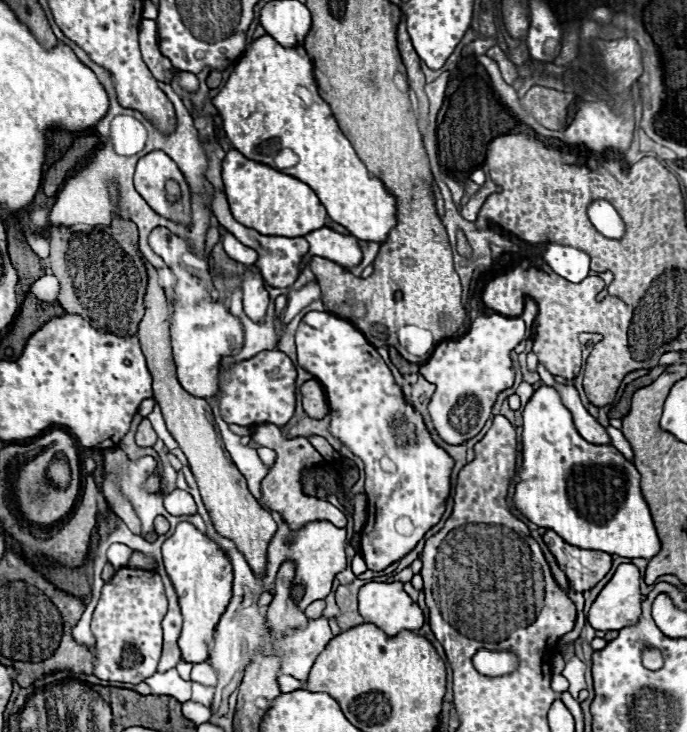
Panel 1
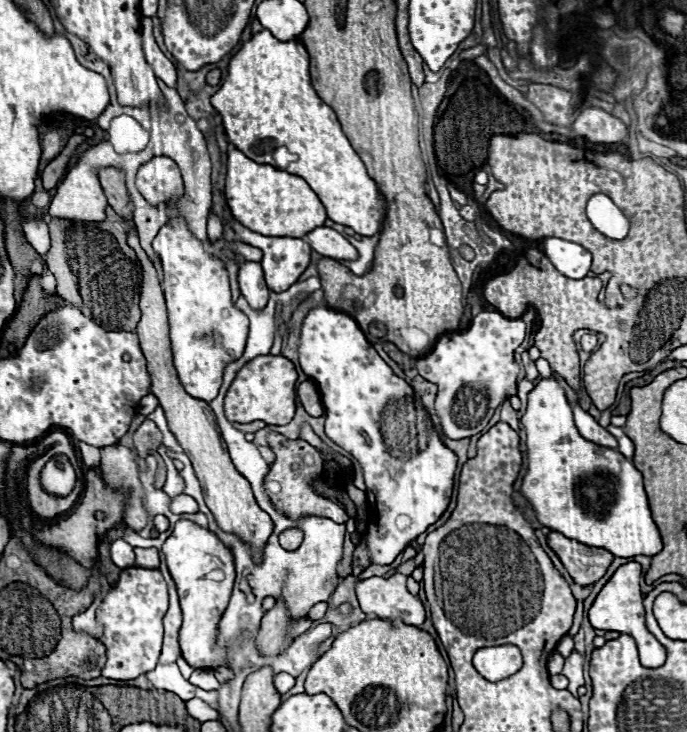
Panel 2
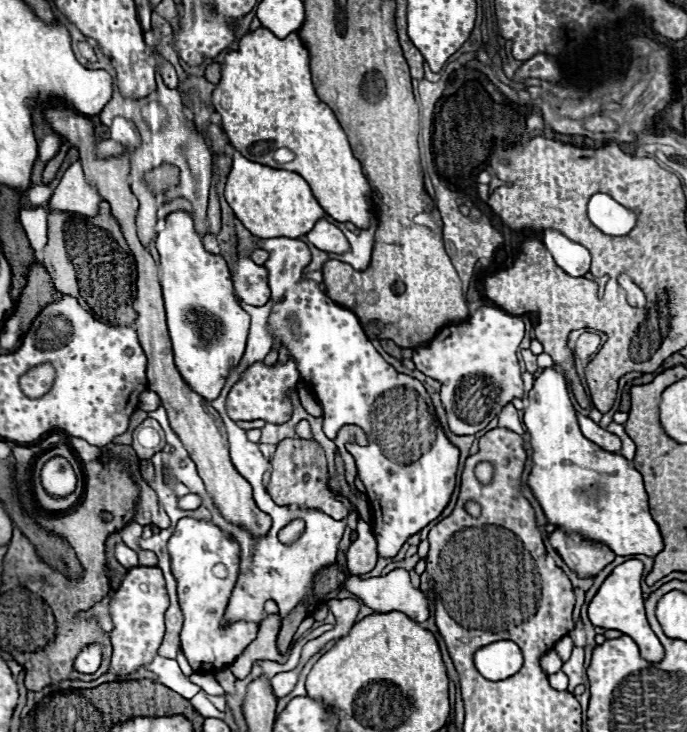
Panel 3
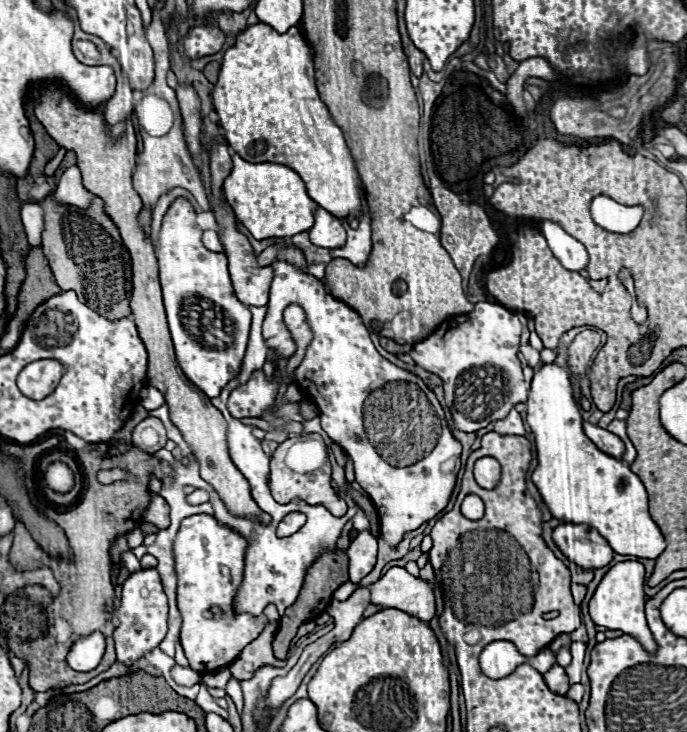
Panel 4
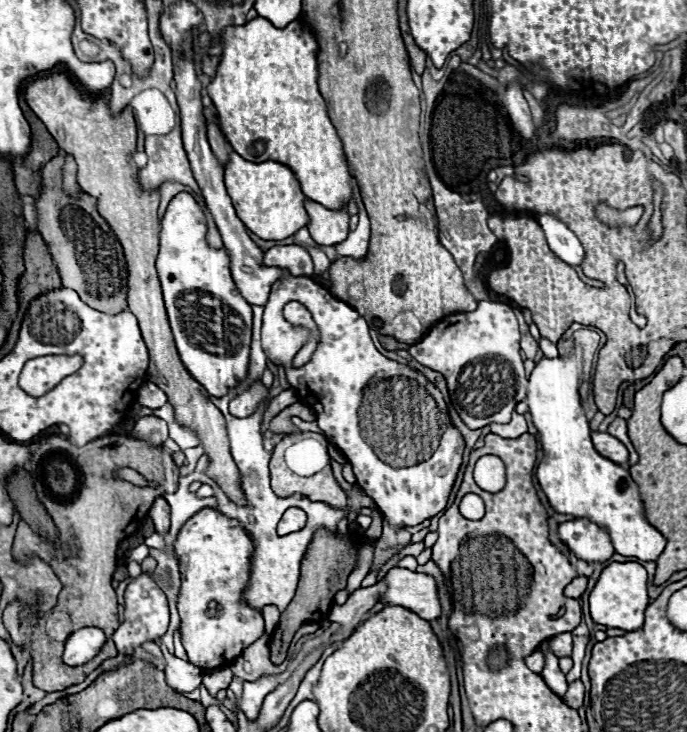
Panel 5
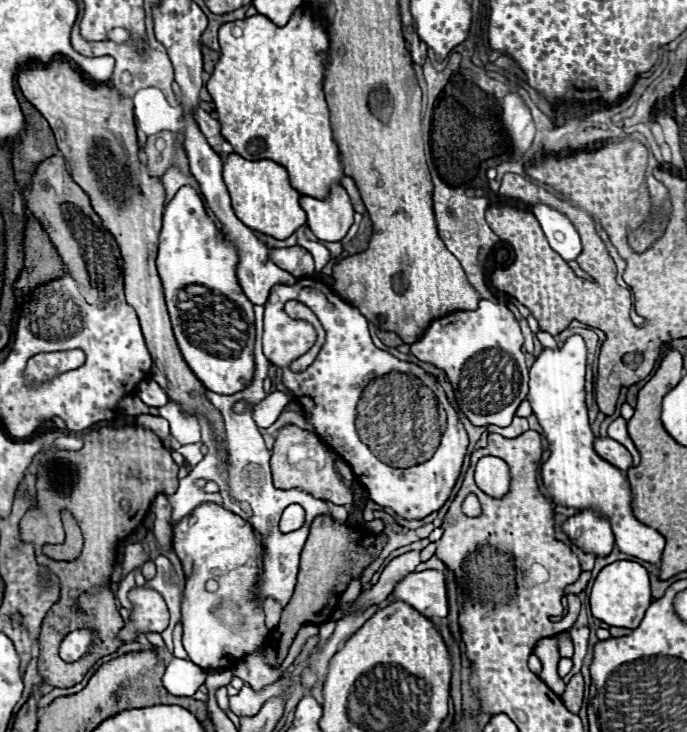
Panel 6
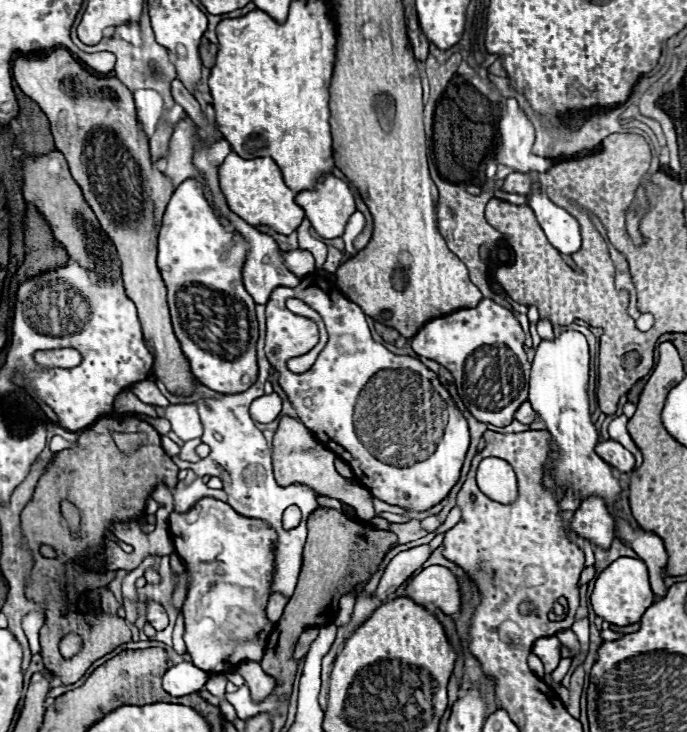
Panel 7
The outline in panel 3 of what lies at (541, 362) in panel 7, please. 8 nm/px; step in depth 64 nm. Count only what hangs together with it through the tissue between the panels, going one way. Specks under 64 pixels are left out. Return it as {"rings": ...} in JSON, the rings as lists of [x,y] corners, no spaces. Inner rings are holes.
{"rings":[[[546,368],[536,376],[534,388],[528,392],[524,426],[530,434],[534,462],[528,486],[550,524],[604,542],[616,556],[642,554],[654,558],[664,548],[658,524],[648,512],[642,476],[624,456],[608,454],[582,436],[562,372]]]}

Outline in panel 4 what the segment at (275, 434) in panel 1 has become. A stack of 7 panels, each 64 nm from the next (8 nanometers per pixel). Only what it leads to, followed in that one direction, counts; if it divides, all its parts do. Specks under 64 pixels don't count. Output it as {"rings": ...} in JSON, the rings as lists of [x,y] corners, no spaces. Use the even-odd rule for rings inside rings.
{"rings":[[[288,438],[286,442],[282,442],[278,448],[272,454],[272,460],[270,460],[270,490],[272,490],[272,496],[278,500],[278,502],[290,502],[294,498],[298,500],[304,500],[308,504],[322,504],[326,506],[334,516],[342,516],[346,514],[348,506],[346,502],[338,496],[338,492],[332,488],[332,470],[330,470],[330,464],[324,464],[320,470],[316,472],[310,472],[308,476],[300,476],[296,472],[292,472],[286,464],[284,464],[284,450],[288,450],[290,446],[294,444],[294,438]]]}

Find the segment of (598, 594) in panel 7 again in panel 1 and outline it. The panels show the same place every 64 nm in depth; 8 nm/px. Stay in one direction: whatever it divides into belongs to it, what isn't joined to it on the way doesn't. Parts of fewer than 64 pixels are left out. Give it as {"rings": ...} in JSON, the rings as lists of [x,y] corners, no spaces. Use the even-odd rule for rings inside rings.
{"rings":[[[620,564],[594,600],[588,622],[594,630],[622,630],[636,626],[642,614],[640,594],[640,570],[634,564]],[[646,648],[644,650],[644,658],[642,658],[642,664],[650,670],[660,670],[664,666],[664,660],[662,660],[662,654],[660,650],[656,648]]]}

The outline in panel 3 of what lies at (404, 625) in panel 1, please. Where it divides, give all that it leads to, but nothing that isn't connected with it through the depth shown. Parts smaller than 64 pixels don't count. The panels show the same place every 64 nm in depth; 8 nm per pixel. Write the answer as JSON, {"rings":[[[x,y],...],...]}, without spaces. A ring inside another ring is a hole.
{"rings":[[[396,568],[392,572],[388,572],[386,576],[378,576],[378,578],[368,578],[368,580],[360,580],[356,576],[350,576],[344,586],[350,594],[358,596],[366,606],[370,606],[374,612],[378,614],[384,614],[384,612],[390,612],[390,610],[398,610],[398,612],[404,612],[410,620],[414,622],[424,622],[428,620],[430,616],[430,608],[428,608],[428,596],[420,590],[420,588],[414,588],[412,586],[412,580],[410,580],[410,574],[402,568]]]}

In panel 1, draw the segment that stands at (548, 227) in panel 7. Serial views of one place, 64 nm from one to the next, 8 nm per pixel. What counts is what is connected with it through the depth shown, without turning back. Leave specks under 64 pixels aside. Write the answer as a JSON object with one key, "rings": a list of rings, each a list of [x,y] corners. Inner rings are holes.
{"rings":[[[548,244],[544,252],[548,266],[570,282],[582,282],[590,272],[590,256],[578,248],[564,244]]]}

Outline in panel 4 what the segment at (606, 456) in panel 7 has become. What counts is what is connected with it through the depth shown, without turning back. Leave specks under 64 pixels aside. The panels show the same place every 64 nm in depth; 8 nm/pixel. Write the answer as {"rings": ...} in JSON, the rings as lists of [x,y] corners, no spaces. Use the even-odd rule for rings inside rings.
{"rings":[[[584,422],[584,430],[586,430],[588,438],[598,446],[598,450],[602,450],[604,454],[610,454],[614,458],[622,458],[624,456],[624,452],[626,452],[624,442],[618,436],[614,436],[612,432],[602,430],[602,428],[598,428],[598,426],[590,424],[590,422]]]}

